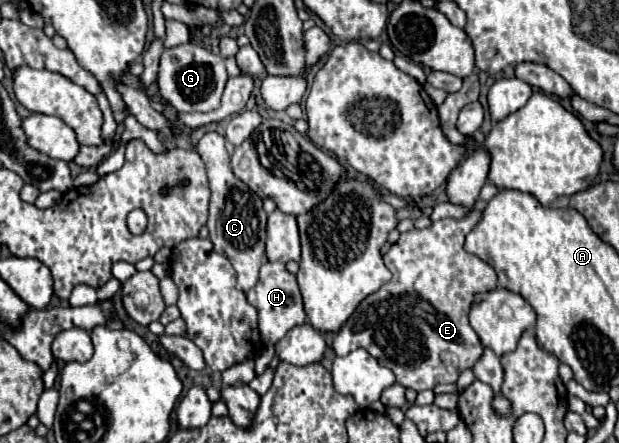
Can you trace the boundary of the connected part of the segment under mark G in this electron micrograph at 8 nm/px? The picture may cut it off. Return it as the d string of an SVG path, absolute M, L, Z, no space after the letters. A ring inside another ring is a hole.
M186 43L172 49L164 49L158 71L160 97L172 105L176 111L214 111L220 107L220 97L226 85L226 67L220 55L196 45Z

